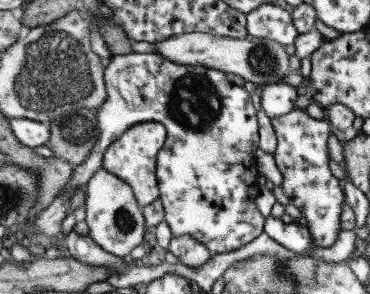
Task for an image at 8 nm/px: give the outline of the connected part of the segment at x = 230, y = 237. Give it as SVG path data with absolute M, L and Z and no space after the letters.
M151 53L114 55L105 63L103 84L105 102L95 112L100 136L83 162L73 166L69 182L51 204L33 220L24 221L31 225L35 240L48 241L61 232L69 197L102 168L105 149L127 128L149 121L159 122L166 131L163 147L155 156L155 179L171 237L189 235L219 253L235 250L263 232L265 217L255 207L259 172L253 152L258 148L258 124L251 96L243 86L231 83L223 72L173 64Z

